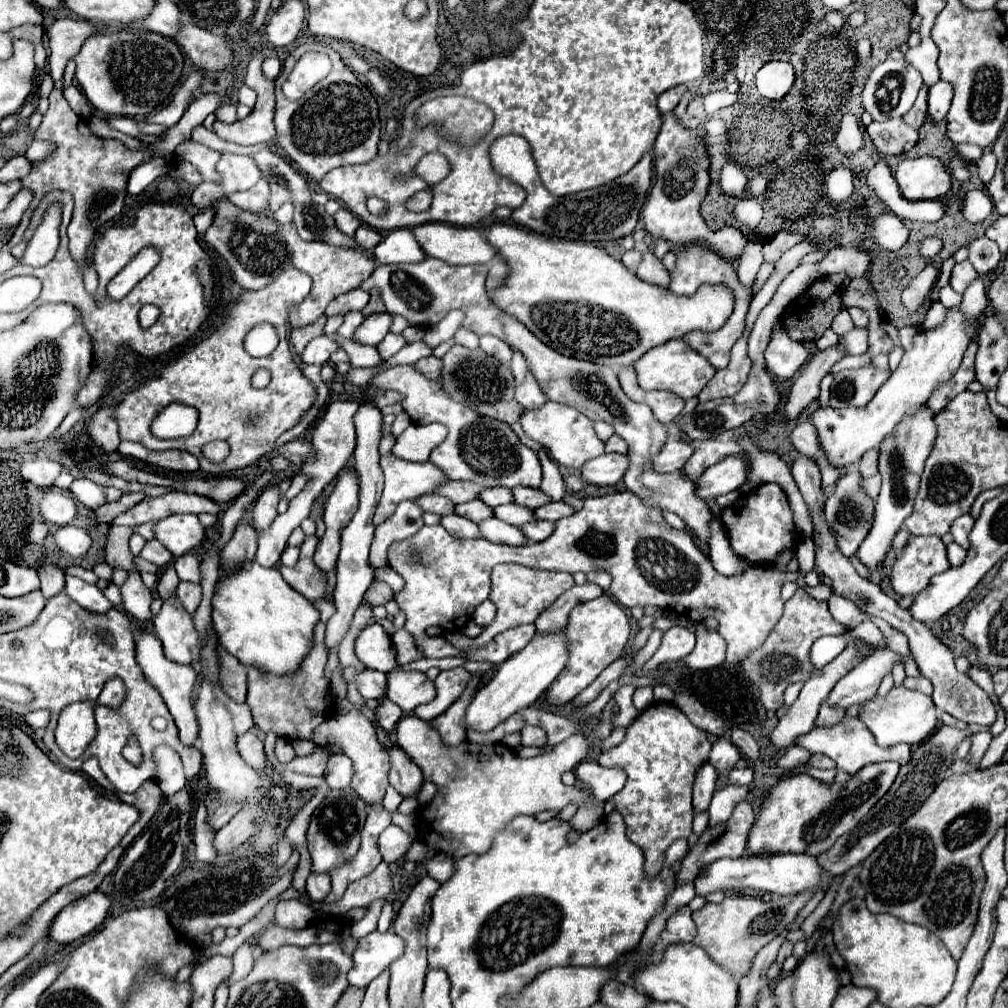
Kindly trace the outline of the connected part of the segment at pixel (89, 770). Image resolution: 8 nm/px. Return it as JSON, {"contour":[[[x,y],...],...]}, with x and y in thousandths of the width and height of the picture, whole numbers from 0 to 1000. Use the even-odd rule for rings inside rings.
{"contour":[[[95,751],[85,753],[85,755],[83,755],[83,759],[81,759],[81,765],[83,765],[87,771],[91,771],[97,779],[103,779],[103,781],[107,783],[109,775],[107,775],[107,773],[103,771],[103,767],[99,765],[99,761],[97,761],[97,753],[95,753]]]}

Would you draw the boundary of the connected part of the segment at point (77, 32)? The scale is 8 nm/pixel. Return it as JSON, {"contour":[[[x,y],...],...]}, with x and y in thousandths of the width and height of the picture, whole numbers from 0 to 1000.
{"contour":[[[56,19],[50,27],[46,27],[48,43],[50,43],[50,74],[54,80],[60,80],[65,68],[65,63],[79,51],[83,39],[95,33],[95,27],[85,21],[73,19]]]}

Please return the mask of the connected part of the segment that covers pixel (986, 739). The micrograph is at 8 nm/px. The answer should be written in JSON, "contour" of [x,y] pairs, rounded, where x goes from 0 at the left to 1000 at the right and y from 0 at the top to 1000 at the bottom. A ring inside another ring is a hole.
{"contour":[[[978,725],[978,727],[966,727],[966,729],[964,729],[962,747],[956,751],[956,755],[964,757],[964,759],[970,759],[972,753],[974,753],[974,749],[976,749],[976,745],[978,745],[980,739],[982,739],[982,733],[984,733],[982,725]]]}

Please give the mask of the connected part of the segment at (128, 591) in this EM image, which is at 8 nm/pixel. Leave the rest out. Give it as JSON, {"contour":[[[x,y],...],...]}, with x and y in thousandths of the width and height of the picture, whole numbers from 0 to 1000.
{"contour":[[[129,570],[127,576],[121,580],[121,592],[123,592],[123,604],[137,616],[149,616],[149,598],[151,598],[151,586],[143,582],[139,570]]]}

